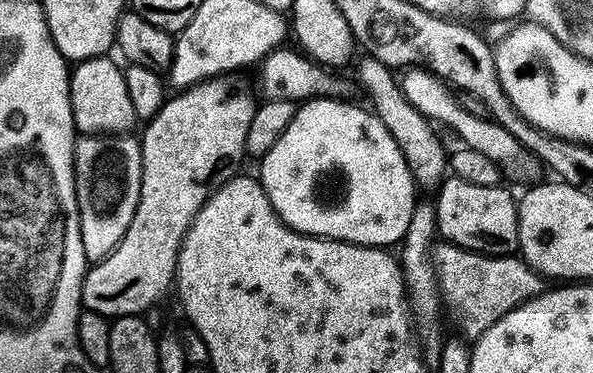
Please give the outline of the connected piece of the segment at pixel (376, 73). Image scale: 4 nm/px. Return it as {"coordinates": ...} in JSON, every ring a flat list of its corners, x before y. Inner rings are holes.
{"coordinates":[[363,53,361,57,362,59,358,62,357,85,361,89,362,86,366,89,366,94,370,97,371,104,369,103,369,105,372,107,373,113,377,114,378,119,388,128,392,140,396,140,396,144,410,169,411,179,421,189,423,186,424,189,430,190,430,192,437,191,442,184,442,179,447,177,448,170,446,170,446,150,438,142,438,136,434,132,435,127,430,119,424,117,402,95,399,79,391,67,385,66,380,60,376,60,368,53]]}

